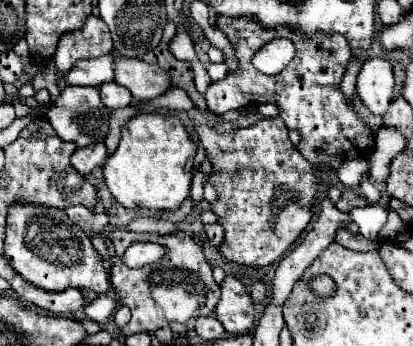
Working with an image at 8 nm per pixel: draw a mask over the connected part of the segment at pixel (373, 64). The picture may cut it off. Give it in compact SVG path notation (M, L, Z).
M379 56L365 60L357 76L357 92L363 104L373 114L385 114L385 110L393 100L393 90L395 90L395 78L391 62Z

